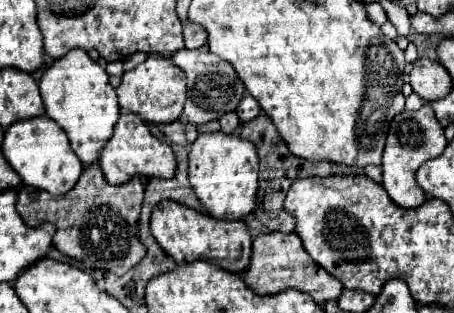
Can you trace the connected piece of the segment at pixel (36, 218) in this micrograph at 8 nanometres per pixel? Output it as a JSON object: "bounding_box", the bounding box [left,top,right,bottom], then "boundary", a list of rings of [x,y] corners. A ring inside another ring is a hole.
{"bounding_box":[16,163,146,275],"boundary":[[[92,163],[84,167],[78,183],[64,197],[56,201],[42,201],[42,197],[42,191],[22,187],[18,191],[16,211],[30,227],[38,227],[44,221],[54,223],[56,235],[52,237],[52,243],[60,253],[82,261],[90,269],[114,271],[116,275],[126,273],[128,267],[134,267],[144,257],[146,249],[136,239],[136,223],[144,199],[144,179],[132,177],[124,185],[110,185],[104,179],[100,167]]]}

